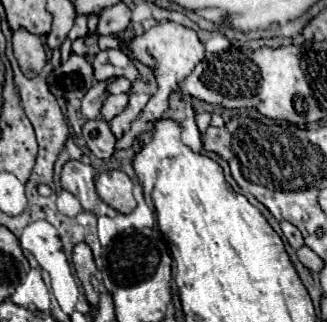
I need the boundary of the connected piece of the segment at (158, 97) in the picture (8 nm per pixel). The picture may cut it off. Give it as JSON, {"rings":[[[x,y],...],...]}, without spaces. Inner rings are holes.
{"rings":[[[158,23],[154,25],[152,29],[144,31],[142,35],[138,37],[132,37],[128,39],[128,45],[126,49],[132,53],[132,59],[138,59],[140,63],[144,63],[146,67],[150,67],[150,57],[154,61],[152,65],[152,71],[156,75],[156,81],[158,84],[158,91],[151,96],[148,104],[138,115],[142,117],[152,117],[152,115],[158,115],[158,113],[165,113],[168,110],[168,98],[170,93],[178,87],[178,83],[188,77],[192,73],[192,69],[204,59],[204,45],[198,41],[196,33],[192,29],[186,29],[178,23]]]}

